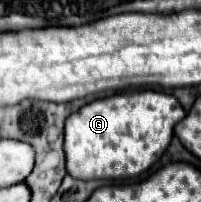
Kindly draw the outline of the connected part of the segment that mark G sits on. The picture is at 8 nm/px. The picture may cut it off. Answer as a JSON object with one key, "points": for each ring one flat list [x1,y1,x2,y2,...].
{"points":[[161,91,117,93,83,105,65,123,67,171,75,179,127,179,147,171,169,147,173,127,185,117,181,103]]}

